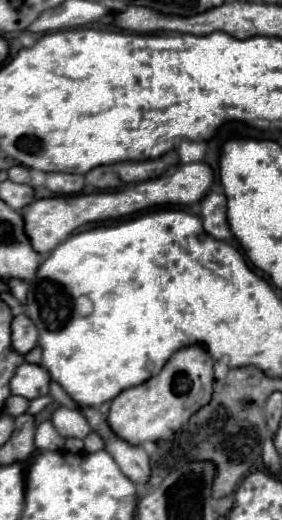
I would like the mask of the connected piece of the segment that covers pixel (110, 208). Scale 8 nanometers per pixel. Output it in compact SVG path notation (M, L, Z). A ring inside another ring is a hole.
M188 163L188 165L178 165L176 171L170 175L162 175L158 179L150 179L142 183L132 183L132 185L126 185L126 189L118 189L118 191L100 191L100 193L78 195L78 197L34 199L30 205L22 209L24 233L30 239L30 245L36 253L48 255L56 245L60 245L74 229L78 229L84 223L118 219L124 215L132 215L132 213L156 207L156 205L196 203L204 197L212 179L214 179L214 173L206 163Z

